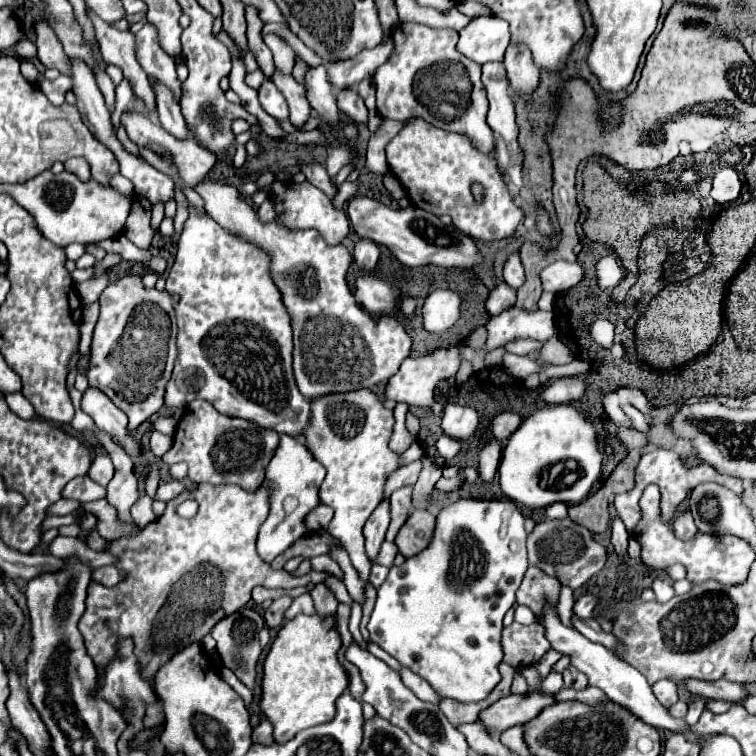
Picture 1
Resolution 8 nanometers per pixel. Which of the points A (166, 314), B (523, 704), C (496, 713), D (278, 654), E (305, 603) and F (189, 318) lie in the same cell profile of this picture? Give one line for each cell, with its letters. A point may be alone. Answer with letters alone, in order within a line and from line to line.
A
B C
D
E
F

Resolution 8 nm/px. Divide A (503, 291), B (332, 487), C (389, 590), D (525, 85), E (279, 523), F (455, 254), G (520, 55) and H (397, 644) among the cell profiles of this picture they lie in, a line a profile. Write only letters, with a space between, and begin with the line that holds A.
A
B
C H
D G
E
F

